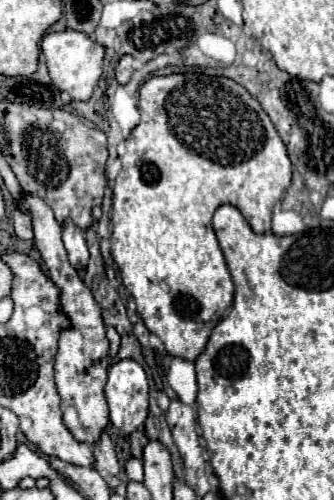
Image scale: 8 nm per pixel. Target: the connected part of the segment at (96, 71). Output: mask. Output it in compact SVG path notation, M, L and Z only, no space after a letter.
M62 30L62 32L50 32L42 38L42 54L48 64L50 78L58 90L66 90L74 100L88 100L94 92L94 86L98 84L102 76L102 60L104 60L104 46L92 40L84 32L76 30Z

